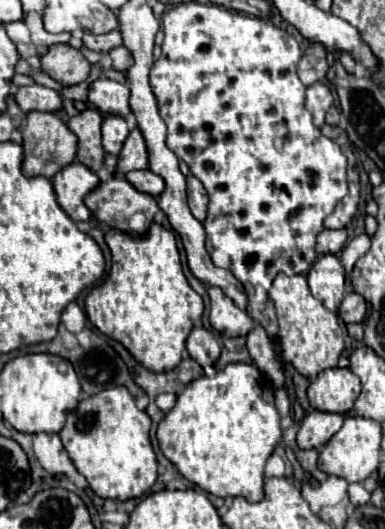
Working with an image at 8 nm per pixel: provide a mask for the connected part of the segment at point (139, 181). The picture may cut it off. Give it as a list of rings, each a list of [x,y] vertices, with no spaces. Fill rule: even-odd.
[[[142,169],[142,171],[128,171],[126,179],[142,193],[150,193],[154,197],[158,197],[164,191],[164,179],[156,173],[152,173],[150,169]]]

